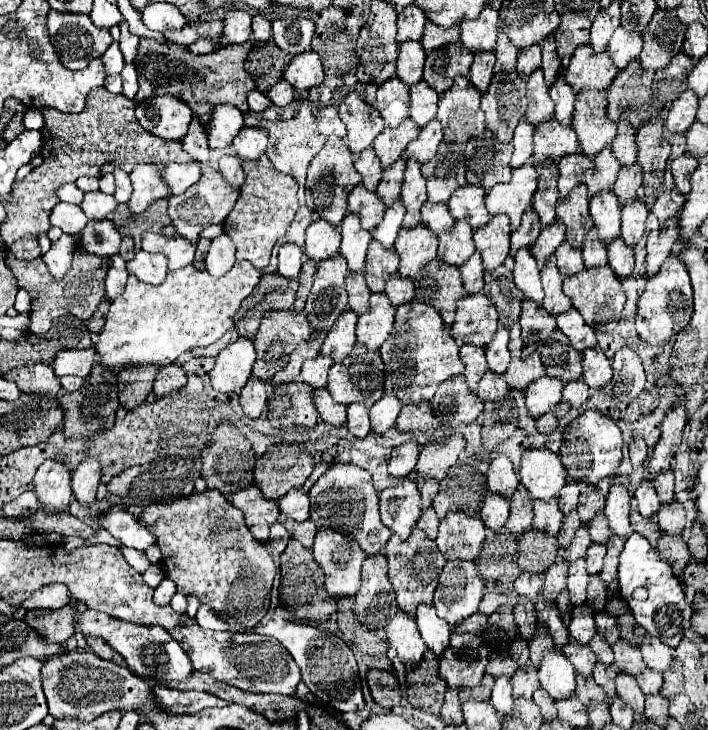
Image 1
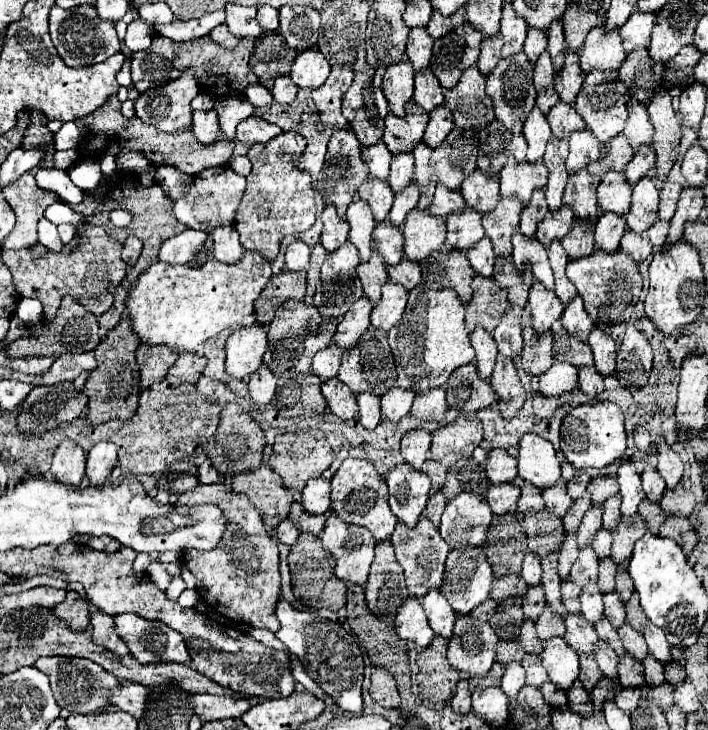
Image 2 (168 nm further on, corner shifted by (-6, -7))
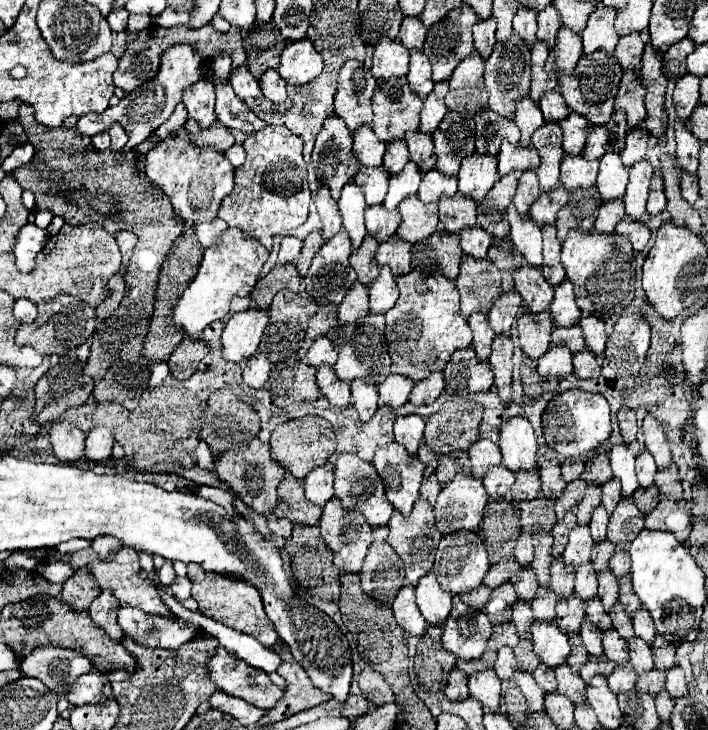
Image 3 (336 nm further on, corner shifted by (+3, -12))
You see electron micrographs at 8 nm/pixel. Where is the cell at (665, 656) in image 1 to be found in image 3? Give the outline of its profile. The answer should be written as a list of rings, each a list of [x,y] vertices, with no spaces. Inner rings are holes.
[[[639,608],[637,614],[633,616],[633,628],[635,628],[637,638],[641,638],[641,640],[647,642],[647,644],[653,644],[657,632],[655,632],[653,620],[651,620],[649,612],[645,612],[645,608]]]

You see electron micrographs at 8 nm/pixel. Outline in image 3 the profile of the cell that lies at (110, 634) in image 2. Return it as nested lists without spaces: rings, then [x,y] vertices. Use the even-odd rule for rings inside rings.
[[[101,592],[89,608],[89,616],[93,624],[99,626],[111,640],[121,640],[123,636],[123,630],[117,624],[117,610],[119,604],[117,600],[113,600],[113,596],[109,596],[109,592]]]

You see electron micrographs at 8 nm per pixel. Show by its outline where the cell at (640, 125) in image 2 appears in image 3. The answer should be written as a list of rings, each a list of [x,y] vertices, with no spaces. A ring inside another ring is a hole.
[[[625,72],[619,84],[619,92],[615,96],[615,108],[623,110],[627,116],[629,128],[641,128],[645,122],[645,104],[643,104],[645,88],[641,86],[639,72]]]

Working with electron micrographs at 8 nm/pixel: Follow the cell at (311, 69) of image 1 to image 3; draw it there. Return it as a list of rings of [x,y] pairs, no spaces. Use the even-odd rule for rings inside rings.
[[[305,40],[289,42],[281,54],[279,74],[287,84],[303,86],[313,82],[323,70],[323,58],[315,52],[313,44]]]

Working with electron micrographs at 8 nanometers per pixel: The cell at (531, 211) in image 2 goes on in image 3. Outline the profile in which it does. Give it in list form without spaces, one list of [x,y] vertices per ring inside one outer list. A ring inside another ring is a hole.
[[[525,172],[519,178],[519,188],[513,200],[513,206],[517,210],[519,216],[527,216],[531,204],[537,200],[537,196],[541,196],[539,184],[537,184],[537,174],[535,172]]]

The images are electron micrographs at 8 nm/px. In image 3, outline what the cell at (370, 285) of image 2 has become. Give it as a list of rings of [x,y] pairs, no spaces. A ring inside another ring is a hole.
[[[365,236],[361,248],[357,252],[353,252],[351,258],[349,258],[349,262],[353,264],[353,268],[357,272],[357,280],[365,286],[371,286],[379,276],[379,266],[373,258],[377,248],[379,248],[377,240],[373,240],[371,236]]]

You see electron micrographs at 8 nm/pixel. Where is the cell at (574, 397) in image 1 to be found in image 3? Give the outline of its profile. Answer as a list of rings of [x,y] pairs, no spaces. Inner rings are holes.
[[[589,350],[573,356],[573,368],[575,368],[575,376],[579,376],[581,380],[595,380],[601,374],[597,366],[597,358]]]

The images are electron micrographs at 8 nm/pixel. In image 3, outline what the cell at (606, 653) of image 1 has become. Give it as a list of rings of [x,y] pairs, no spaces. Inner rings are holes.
[[[599,598],[589,600],[589,604],[587,604],[587,620],[589,620],[591,624],[595,624],[601,632],[607,632],[607,630],[611,630],[611,624],[609,624],[609,622],[603,622],[603,620],[607,620],[607,618],[609,618],[609,616],[607,616],[607,612],[603,610]]]

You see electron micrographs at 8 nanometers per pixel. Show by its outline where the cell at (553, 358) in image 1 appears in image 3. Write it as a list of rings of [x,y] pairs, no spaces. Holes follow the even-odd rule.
[[[579,326],[553,328],[551,346],[567,346],[573,354],[585,350],[585,340],[583,340],[583,336],[581,336],[581,328],[579,328]]]

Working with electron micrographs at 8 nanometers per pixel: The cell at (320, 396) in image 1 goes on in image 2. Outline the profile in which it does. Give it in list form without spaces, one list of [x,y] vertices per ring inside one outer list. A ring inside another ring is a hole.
[[[338,377],[328,379],[326,383],[322,383],[322,395],[328,401],[328,409],[342,421],[350,421],[354,419],[354,415],[358,413],[358,405],[356,405],[356,397],[350,391],[350,387],[342,385],[338,381]]]

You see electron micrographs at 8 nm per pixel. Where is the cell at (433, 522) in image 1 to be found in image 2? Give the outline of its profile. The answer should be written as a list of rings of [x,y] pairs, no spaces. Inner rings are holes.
[[[436,491],[436,493],[428,499],[426,515],[428,515],[428,519],[430,519],[434,525],[440,523],[440,515],[442,515],[442,511],[444,511],[444,505],[446,505],[446,497],[444,497],[442,491]]]

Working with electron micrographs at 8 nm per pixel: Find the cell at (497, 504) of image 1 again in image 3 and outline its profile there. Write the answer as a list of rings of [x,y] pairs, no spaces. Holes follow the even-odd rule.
[[[505,466],[493,468],[493,472],[487,472],[483,478],[483,486],[485,486],[489,498],[493,498],[493,500],[505,498],[505,494],[509,494],[513,482],[515,482],[515,474],[509,472]]]

